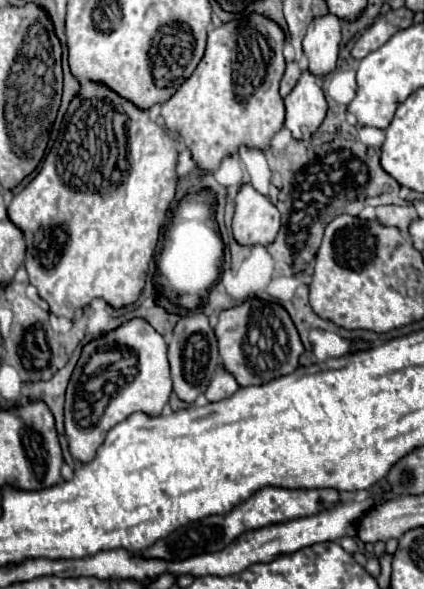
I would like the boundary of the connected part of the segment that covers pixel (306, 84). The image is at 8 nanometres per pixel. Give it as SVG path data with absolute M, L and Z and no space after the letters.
M307 70L301 74L297 86L285 98L285 128L295 140L307 140L321 126L327 102L321 90L321 80Z

